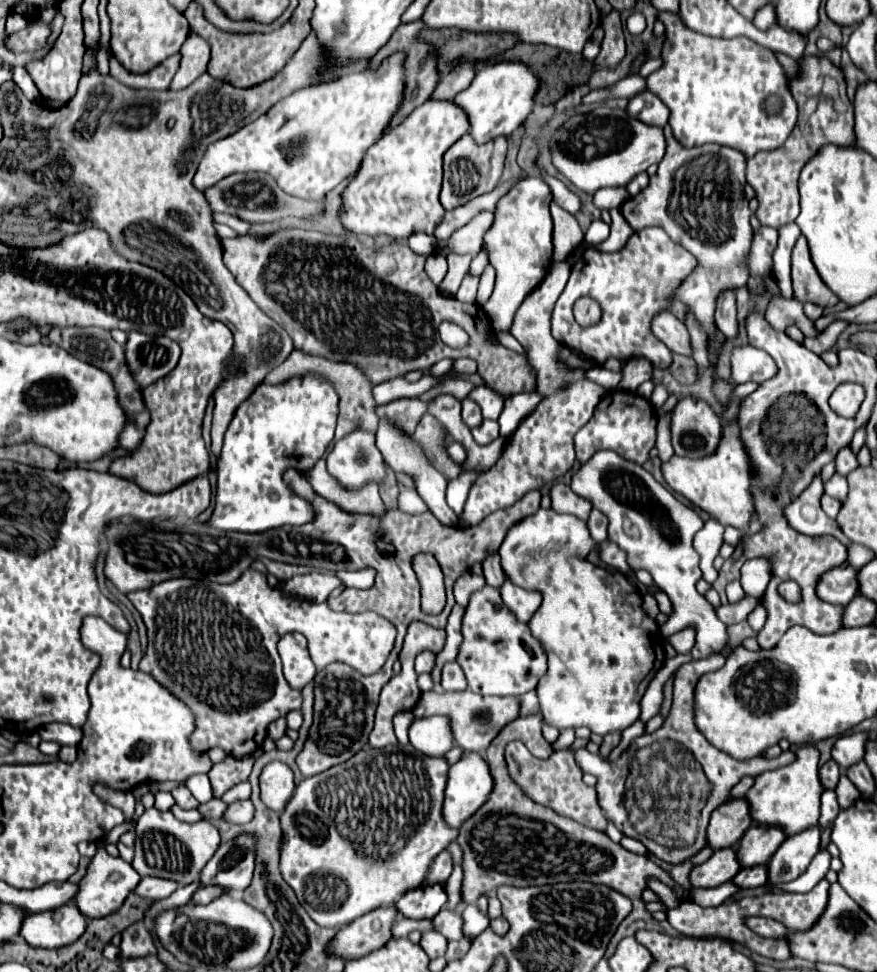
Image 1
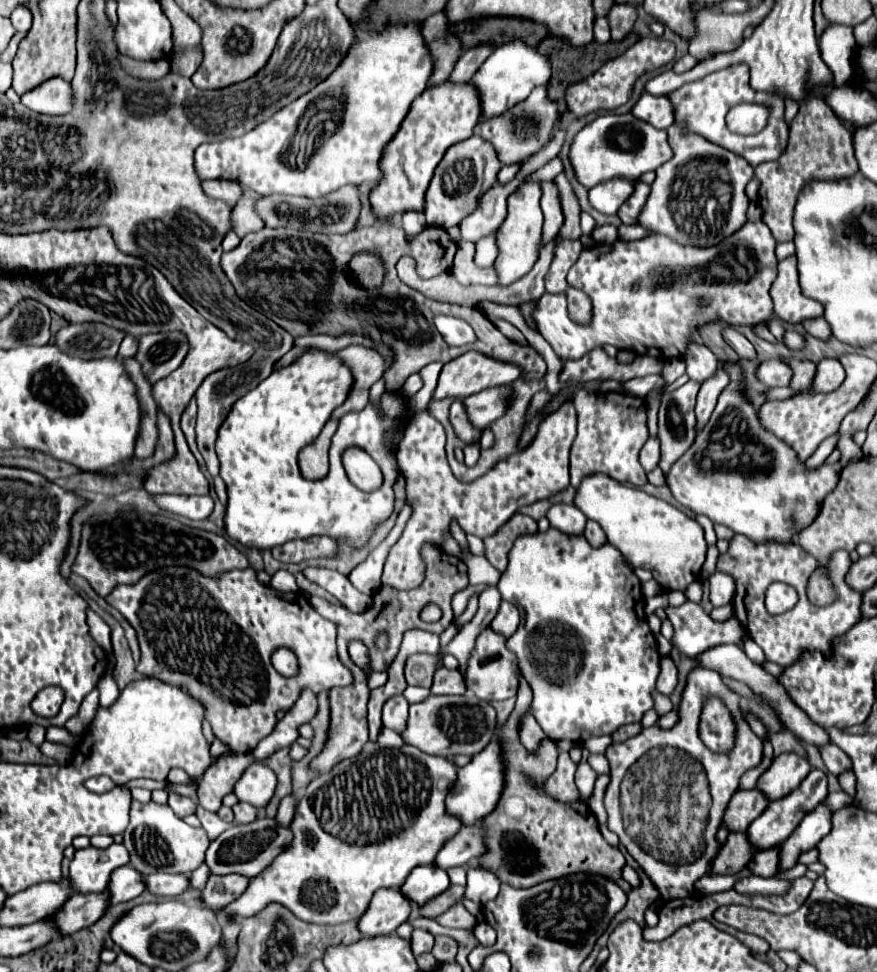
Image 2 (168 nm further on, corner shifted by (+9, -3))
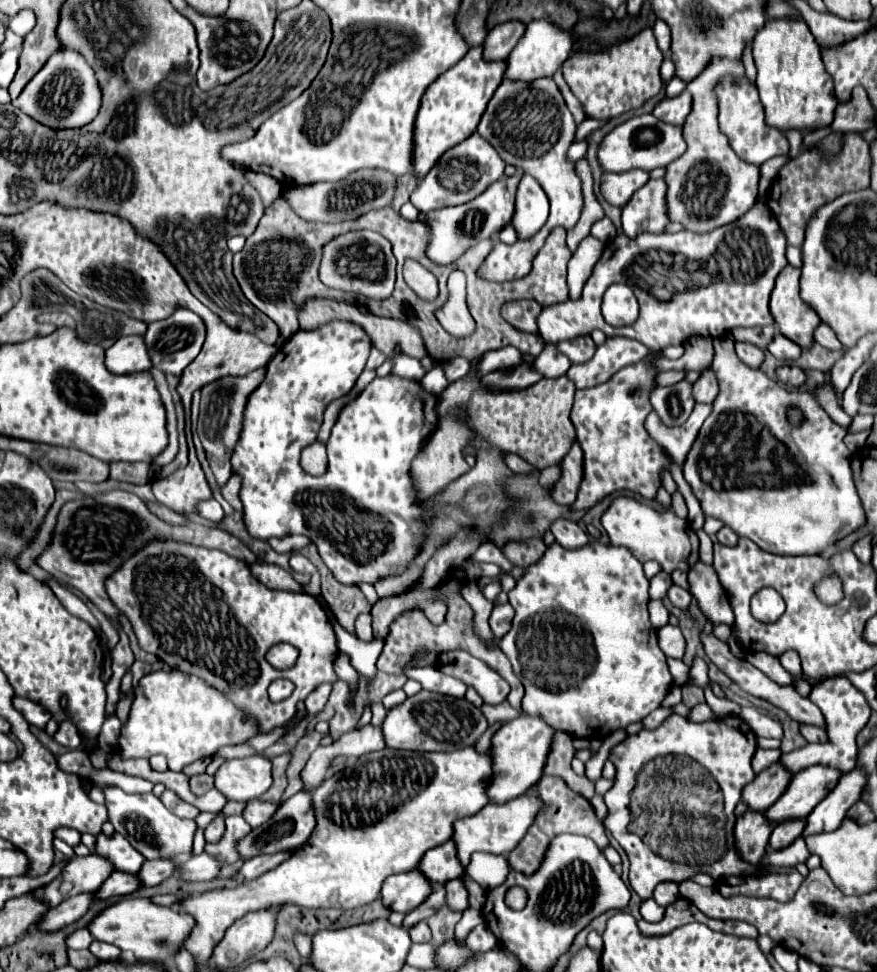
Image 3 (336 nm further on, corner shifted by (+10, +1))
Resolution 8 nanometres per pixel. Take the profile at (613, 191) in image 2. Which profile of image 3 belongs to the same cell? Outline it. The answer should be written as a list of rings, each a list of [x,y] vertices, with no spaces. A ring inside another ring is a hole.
[[[628,171],[628,173],[604,173],[600,179],[600,193],[614,207],[624,207],[636,189],[640,189],[648,181],[648,173],[644,171]]]

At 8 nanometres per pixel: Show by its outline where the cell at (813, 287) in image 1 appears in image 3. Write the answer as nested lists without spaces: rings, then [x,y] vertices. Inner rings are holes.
[[[786,265],[780,271],[770,297],[770,313],[776,319],[780,333],[806,349],[812,345],[812,333],[820,323],[820,317],[808,303],[800,299],[798,277],[798,267]]]

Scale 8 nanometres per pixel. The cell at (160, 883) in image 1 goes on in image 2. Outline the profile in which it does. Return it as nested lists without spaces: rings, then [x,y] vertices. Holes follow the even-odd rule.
[[[155,873],[155,875],[149,875],[145,883],[147,883],[147,889],[155,895],[175,897],[189,887],[189,875],[187,873]]]

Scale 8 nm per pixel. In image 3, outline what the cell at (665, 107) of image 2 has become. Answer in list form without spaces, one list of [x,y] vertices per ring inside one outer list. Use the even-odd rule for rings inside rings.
[[[682,91],[678,97],[662,97],[660,101],[656,101],[652,115],[664,123],[682,125],[684,117],[690,113],[690,103],[692,97],[688,91]]]

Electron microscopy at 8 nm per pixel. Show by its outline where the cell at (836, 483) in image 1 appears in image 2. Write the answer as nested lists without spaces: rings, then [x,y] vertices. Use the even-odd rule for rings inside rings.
[[[725,361],[723,365],[725,371],[729,371],[731,381],[721,393],[709,423],[697,435],[695,445],[689,447],[689,451],[685,451],[685,455],[671,467],[667,487],[681,505],[689,507],[697,515],[707,515],[713,523],[727,525],[733,529],[733,533],[741,533],[751,541],[791,543],[805,527],[815,521],[821,501],[837,487],[841,465],[823,463],[817,469],[807,469],[807,465],[797,459],[797,453],[789,445],[785,445],[773,433],[767,433],[767,429],[761,425],[757,409],[745,397],[743,369],[735,361]]]

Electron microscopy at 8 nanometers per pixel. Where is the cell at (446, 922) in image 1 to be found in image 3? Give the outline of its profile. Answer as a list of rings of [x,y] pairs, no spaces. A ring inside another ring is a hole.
[[[460,879],[448,881],[448,883],[446,883],[446,891],[448,891],[448,895],[446,895],[448,907],[450,907],[452,911],[464,913],[464,911],[468,909],[468,893],[466,893],[462,881],[460,881]]]

